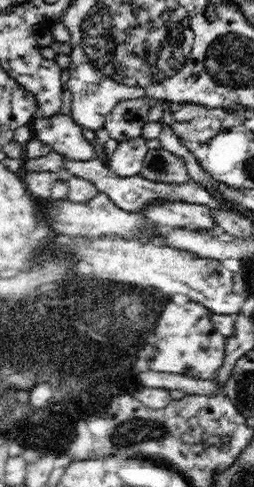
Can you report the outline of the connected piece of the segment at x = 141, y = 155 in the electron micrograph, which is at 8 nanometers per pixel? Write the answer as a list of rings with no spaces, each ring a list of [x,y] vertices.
[[[143,137],[121,142],[108,165],[119,177],[141,175],[148,148]]]

